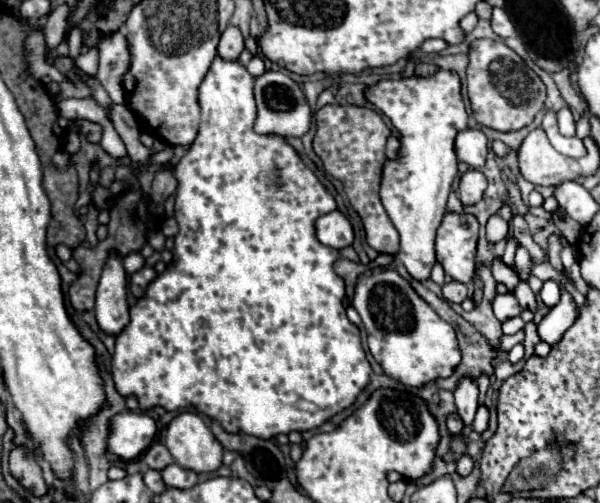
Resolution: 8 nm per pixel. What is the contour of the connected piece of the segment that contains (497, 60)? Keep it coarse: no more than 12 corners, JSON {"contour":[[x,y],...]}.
{"contour":[[504,42],[470,44],[472,116],[520,130],[546,86]]}

